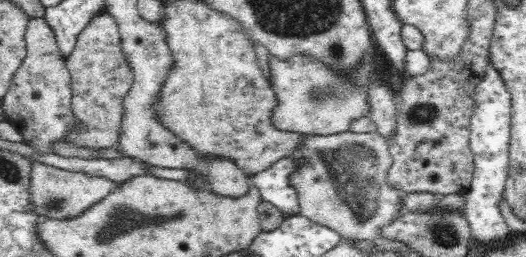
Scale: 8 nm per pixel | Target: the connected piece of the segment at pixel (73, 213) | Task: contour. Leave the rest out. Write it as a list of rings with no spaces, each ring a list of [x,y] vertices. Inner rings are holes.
[[[37,161],[31,162],[33,169],[28,189],[32,201],[31,211],[35,211],[44,220],[69,220],[79,216],[85,209],[104,200],[120,185],[103,177],[89,177],[85,173],[71,173]]]

